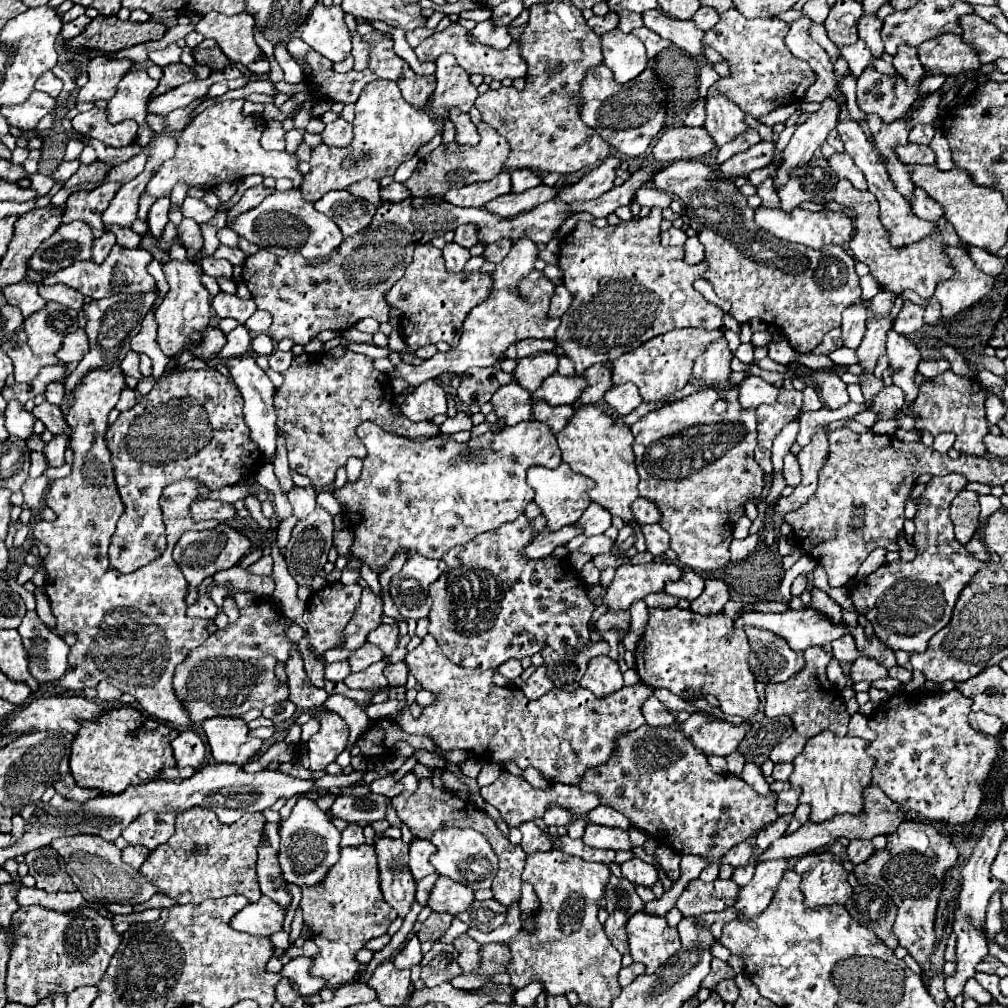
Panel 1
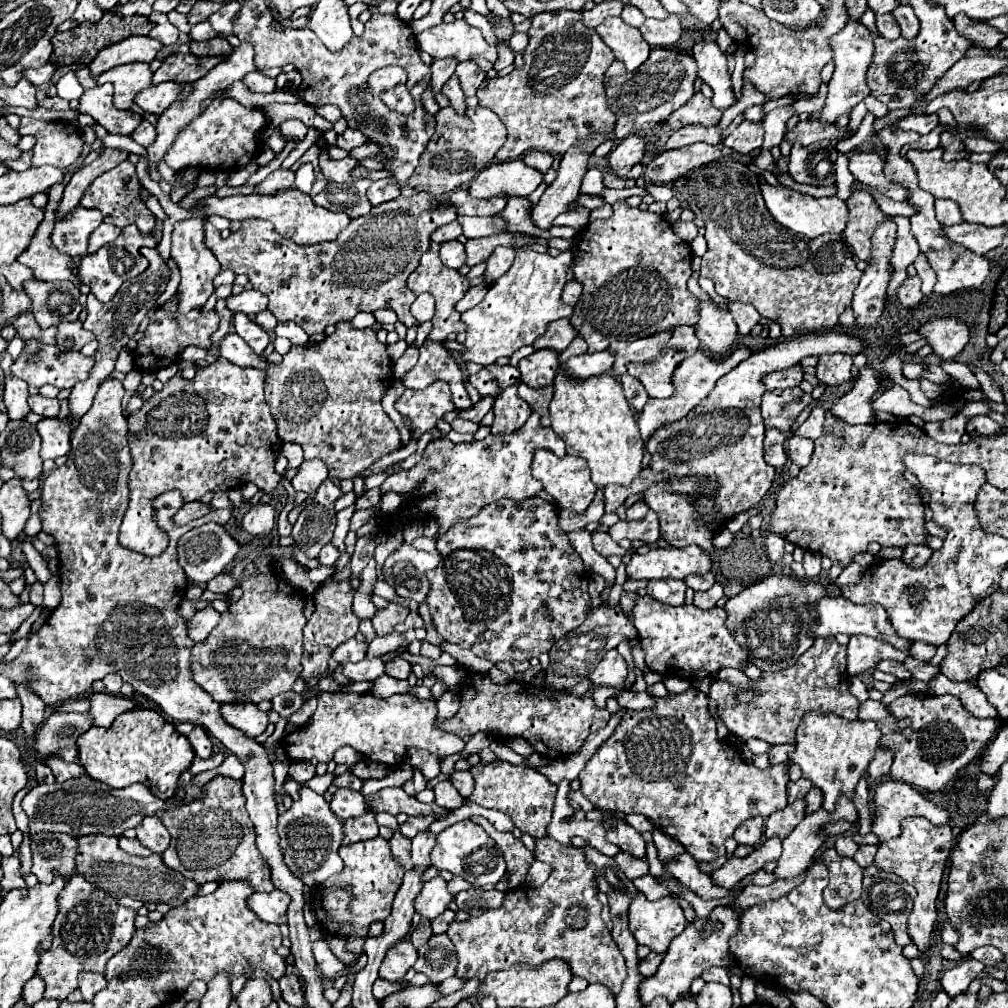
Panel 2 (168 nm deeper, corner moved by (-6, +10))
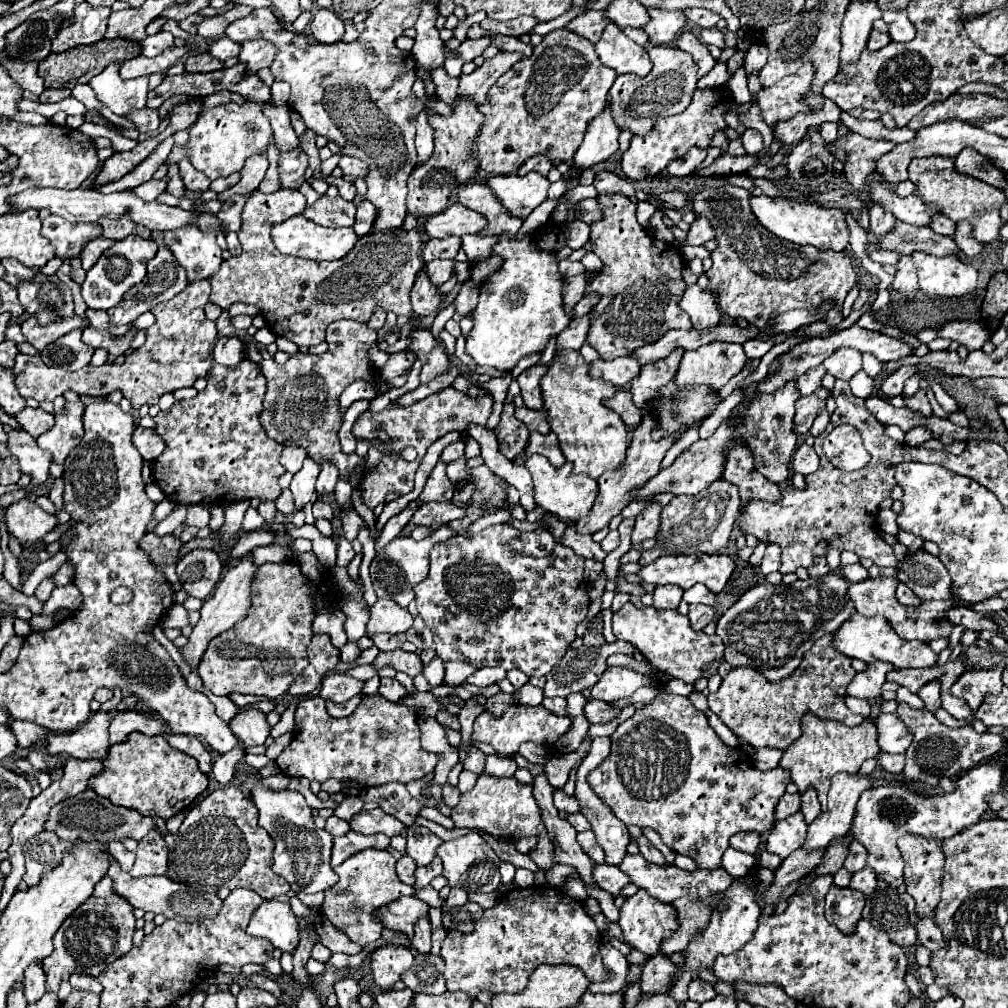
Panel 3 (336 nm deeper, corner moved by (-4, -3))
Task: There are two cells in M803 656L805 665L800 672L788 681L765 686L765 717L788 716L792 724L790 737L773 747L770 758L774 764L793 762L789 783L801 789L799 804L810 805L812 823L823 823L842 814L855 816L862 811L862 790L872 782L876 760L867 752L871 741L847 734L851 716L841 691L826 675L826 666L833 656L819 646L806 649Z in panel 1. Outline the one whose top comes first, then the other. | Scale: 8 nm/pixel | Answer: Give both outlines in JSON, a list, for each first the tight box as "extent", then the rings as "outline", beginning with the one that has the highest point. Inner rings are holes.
[{"extent":[765,646,851,764],"outline":[[[815,646],[803,652],[805,665],[800,672],[792,675],[788,681],[771,682],[766,684],[765,717],[788,716],[791,719],[792,733],[784,741],[777,743],[771,750],[771,761],[774,764],[793,762],[810,737],[822,731],[832,731],[838,737],[845,737],[851,716],[838,691],[826,675],[826,666],[833,658],[822,647]]]},{"extent":[789,730,875,823],"outline":[[[826,730],[813,735],[806,741],[804,749],[793,760],[793,771],[789,778],[791,786],[799,787],[802,793],[799,804],[811,807],[809,820],[812,823],[823,823],[834,816],[860,814],[863,806],[862,790],[871,785],[872,768],[875,757],[867,752],[871,741],[846,734],[838,737]]]}]

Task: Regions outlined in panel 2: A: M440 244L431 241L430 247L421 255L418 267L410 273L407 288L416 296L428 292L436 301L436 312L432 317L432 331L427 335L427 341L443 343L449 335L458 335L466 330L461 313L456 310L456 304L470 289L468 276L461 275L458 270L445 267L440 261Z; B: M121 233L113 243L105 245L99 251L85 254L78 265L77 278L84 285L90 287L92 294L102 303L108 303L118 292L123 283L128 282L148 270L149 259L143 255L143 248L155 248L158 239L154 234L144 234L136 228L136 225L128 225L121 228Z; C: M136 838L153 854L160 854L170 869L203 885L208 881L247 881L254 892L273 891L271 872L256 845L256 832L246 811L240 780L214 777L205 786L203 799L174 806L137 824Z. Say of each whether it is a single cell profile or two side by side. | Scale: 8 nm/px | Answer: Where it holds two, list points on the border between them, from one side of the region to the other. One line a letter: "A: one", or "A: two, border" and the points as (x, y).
A: one
B: one
C: two, border (157, 815), (170, 837), (168, 845), (161, 854)

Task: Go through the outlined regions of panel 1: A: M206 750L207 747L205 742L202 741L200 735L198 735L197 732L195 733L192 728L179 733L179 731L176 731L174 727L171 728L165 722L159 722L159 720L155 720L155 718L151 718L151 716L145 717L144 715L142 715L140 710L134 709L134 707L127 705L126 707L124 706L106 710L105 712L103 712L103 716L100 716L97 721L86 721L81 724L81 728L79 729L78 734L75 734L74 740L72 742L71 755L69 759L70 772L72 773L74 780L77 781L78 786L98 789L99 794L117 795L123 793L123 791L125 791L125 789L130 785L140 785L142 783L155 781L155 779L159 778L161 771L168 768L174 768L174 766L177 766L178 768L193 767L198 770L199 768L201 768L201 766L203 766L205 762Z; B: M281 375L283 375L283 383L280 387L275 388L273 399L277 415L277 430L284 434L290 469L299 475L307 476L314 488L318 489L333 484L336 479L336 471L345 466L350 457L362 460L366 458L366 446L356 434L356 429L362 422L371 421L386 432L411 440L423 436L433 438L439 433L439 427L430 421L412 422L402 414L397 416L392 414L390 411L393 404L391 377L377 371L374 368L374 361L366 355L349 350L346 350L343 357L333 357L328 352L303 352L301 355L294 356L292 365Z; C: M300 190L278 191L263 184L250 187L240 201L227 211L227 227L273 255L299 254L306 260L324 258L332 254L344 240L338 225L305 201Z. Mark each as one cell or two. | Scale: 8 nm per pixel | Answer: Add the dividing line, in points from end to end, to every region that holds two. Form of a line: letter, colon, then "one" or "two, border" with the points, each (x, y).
A: two, border (179, 734), (170, 742), (172, 754), (177, 765)
B: one
C: two, border (273, 191), (257, 205), (228, 220)

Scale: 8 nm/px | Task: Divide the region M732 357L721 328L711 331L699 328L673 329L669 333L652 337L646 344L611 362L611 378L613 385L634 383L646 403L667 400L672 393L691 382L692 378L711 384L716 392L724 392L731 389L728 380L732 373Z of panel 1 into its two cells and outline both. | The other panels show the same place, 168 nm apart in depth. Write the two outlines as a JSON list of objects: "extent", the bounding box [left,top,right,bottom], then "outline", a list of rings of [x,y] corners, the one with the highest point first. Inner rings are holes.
[{"extent":[611,328,723,403],"outline":[[[699,328],[673,329],[669,333],[652,337],[630,353],[625,353],[611,362],[613,385],[632,382],[646,403],[665,401],[675,391],[680,391],[693,378],[694,360],[704,353],[711,341],[723,337],[721,328],[708,331]]]},{"extent":[693,336,732,392],"outline":[[[724,336],[711,341],[704,353],[694,360],[693,378],[711,384],[716,392],[731,389],[728,380],[732,373],[732,357]]]}]

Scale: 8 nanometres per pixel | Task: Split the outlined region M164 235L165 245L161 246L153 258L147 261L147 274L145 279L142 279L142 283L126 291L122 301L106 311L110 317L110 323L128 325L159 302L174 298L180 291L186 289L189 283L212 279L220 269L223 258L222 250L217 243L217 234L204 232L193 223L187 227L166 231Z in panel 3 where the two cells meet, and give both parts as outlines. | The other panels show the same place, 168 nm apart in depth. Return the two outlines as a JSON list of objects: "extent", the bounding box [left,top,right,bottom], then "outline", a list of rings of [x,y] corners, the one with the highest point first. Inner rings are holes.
[{"extent":[165,223,222,283],"outline":[[[195,223],[187,227],[166,231],[165,245],[168,245],[174,253],[175,260],[183,266],[187,272],[188,283],[197,283],[198,280],[212,279],[212,276],[220,269],[222,264],[222,250],[217,243],[217,234],[204,232]]]},{"extent":[106,245,188,325],"outline":[[[168,245],[161,246],[153,258],[147,261],[147,274],[145,279],[142,279],[142,283],[133,286],[133,288],[130,288],[130,291],[126,291],[122,301],[114,308],[109,308],[106,311],[110,317],[110,323],[125,323],[128,325],[139,318],[138,316],[144,314],[144,312],[151,310],[159,302],[174,298],[180,291],[186,289],[188,284],[187,272],[175,260],[174,253],[171,252]]]}]

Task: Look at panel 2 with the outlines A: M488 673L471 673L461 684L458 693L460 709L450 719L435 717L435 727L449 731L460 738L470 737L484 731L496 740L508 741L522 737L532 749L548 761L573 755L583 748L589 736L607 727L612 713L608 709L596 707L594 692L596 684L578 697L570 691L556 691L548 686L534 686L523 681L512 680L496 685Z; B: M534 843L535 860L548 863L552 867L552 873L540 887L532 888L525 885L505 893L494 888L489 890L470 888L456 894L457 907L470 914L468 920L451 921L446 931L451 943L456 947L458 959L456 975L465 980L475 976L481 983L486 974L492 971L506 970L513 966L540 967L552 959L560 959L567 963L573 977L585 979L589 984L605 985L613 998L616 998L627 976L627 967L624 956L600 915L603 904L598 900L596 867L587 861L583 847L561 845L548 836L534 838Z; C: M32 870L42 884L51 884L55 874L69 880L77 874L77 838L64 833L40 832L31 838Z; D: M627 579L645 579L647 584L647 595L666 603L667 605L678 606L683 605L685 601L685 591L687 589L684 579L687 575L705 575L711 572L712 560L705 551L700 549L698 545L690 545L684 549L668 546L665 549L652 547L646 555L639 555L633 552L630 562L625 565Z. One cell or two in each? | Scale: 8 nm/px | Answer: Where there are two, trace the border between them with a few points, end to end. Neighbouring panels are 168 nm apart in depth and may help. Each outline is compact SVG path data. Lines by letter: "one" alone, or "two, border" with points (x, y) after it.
A: one
B: two, border (505, 893), (503, 901), (499, 906), (485, 910), (478, 916), (470, 916)
C: one
D: two, border (647, 580), (669, 577), (682, 580)

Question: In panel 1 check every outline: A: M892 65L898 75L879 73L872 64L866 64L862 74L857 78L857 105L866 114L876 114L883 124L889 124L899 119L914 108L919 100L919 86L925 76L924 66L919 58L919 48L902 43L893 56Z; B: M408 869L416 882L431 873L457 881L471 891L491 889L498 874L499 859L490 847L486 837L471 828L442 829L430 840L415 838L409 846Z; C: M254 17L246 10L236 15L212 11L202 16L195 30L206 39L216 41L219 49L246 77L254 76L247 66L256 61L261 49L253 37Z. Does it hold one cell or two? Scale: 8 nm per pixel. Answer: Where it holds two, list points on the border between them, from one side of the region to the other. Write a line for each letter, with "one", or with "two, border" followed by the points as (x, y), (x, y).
A: two, border (898, 74), (906, 81), (919, 82)
B: two, border (428, 840), (436, 849), (429, 857), (429, 863), (435, 871)
C: one

